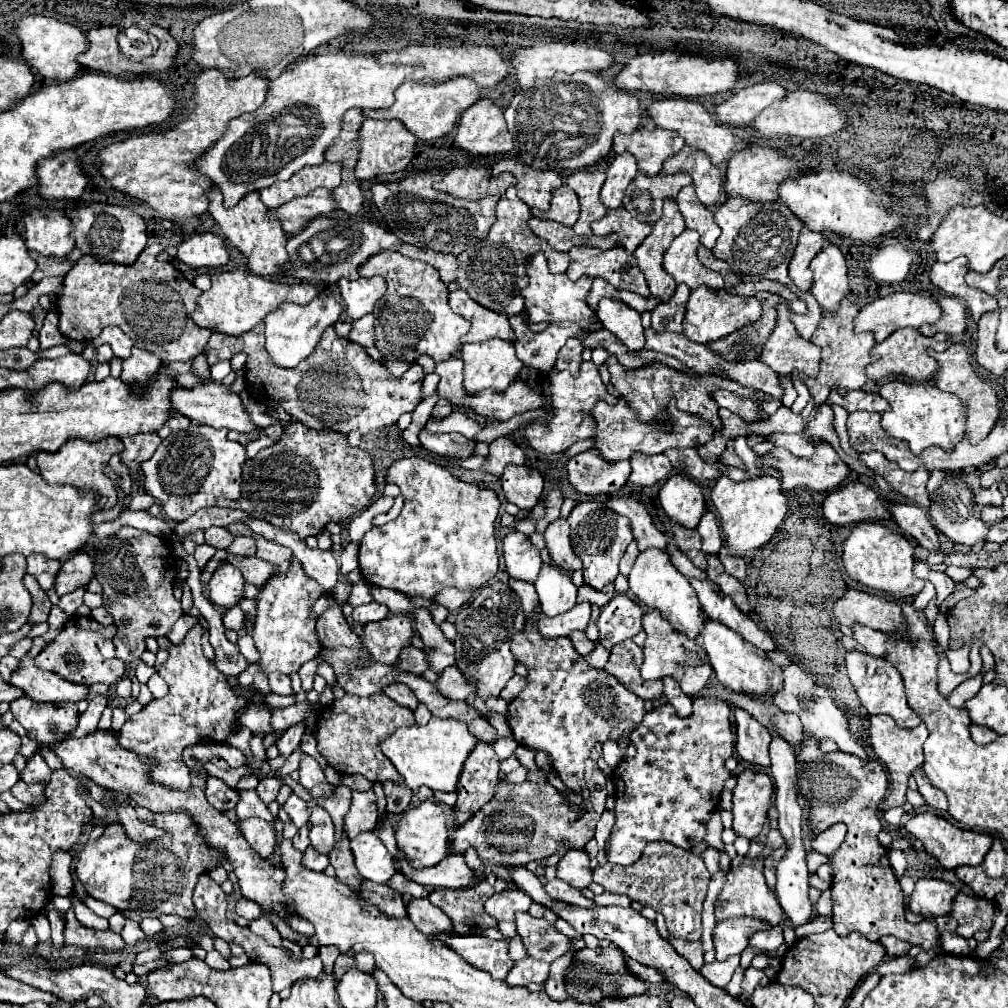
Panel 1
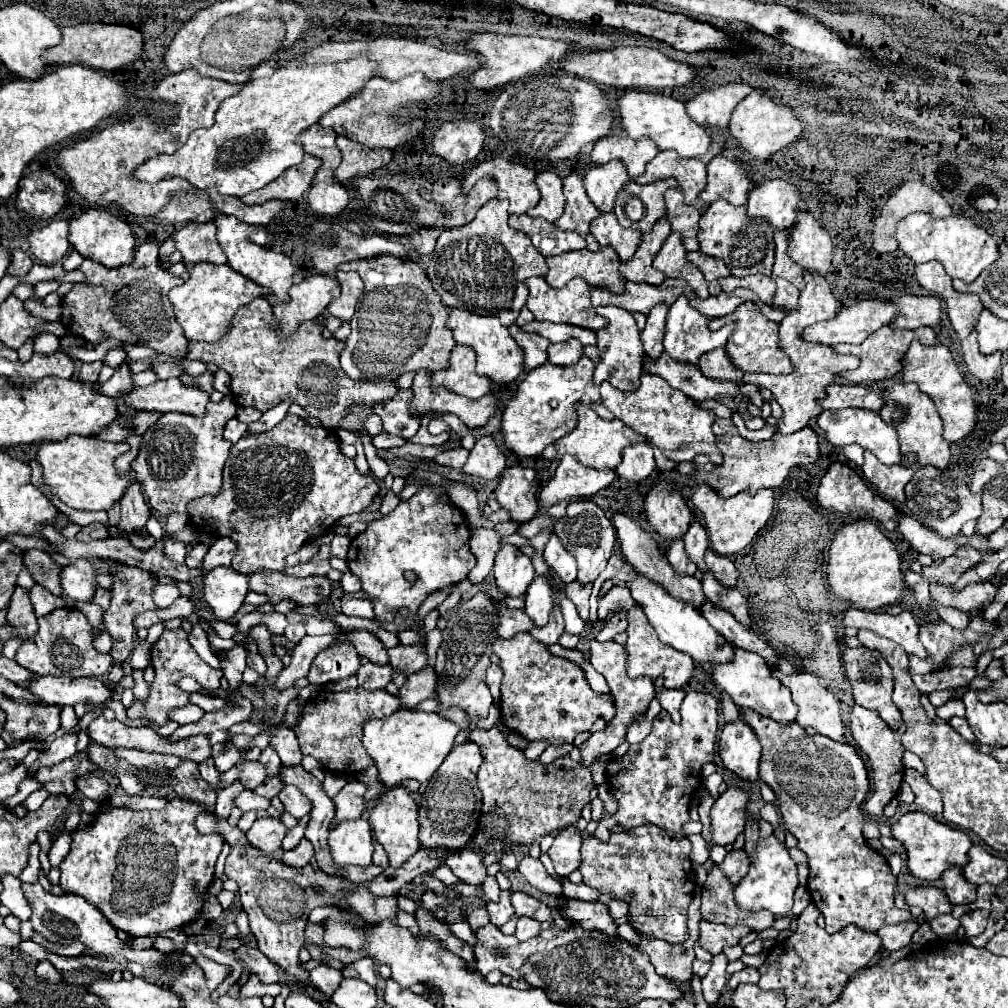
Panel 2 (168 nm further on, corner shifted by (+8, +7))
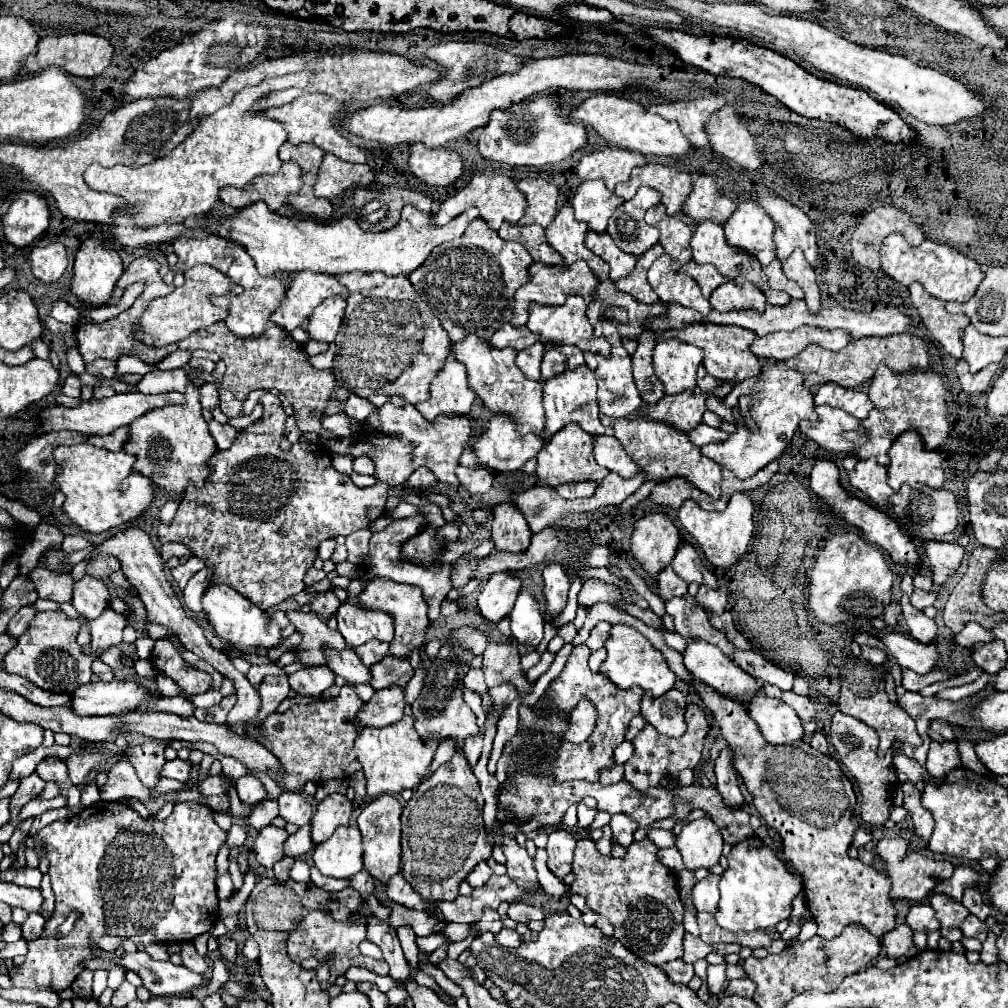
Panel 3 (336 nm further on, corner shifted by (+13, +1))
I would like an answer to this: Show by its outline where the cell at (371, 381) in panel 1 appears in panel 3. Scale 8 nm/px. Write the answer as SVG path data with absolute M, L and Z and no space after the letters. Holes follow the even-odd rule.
M224 322L212 324L200 334L192 334L192 338L186 338L178 344L182 350L210 350L220 356L220 360L226 364L226 374L220 384L220 410L228 418L242 416L244 400L254 390L276 390L286 396L286 400L294 406L296 420L302 432L320 432L322 428L322 416L326 404L332 400L336 390L336 378L332 370L316 370L310 364L310 354L300 346L292 336L280 328L272 326L262 336L256 338L240 338L228 330Z

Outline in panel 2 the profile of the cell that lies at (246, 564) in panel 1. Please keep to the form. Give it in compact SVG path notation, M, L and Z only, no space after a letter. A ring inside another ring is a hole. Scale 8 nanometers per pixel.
M257 572L255 576L249 576L249 586L255 592L267 594L273 604L291 598L299 606L311 606L319 604L321 600L329 600L333 590L333 584L325 576L295 578L281 572Z

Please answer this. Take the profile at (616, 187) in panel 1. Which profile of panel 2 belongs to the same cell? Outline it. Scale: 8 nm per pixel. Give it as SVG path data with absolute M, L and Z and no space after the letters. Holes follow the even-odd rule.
M611 160L603 166L593 166L585 176L585 188L589 200L599 212L611 212L615 206L617 192L629 182L625 166L617 160Z

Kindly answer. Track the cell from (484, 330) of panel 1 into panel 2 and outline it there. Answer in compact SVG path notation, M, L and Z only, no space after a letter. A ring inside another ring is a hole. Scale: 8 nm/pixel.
M451 308L447 328L453 332L453 340L461 346L469 346L477 354L477 374L487 376L493 384L515 382L523 372L523 356L509 330L493 316L475 316L463 308Z

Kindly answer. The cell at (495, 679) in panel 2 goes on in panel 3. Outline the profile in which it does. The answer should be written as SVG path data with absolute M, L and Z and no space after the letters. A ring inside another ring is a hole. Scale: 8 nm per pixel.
M470 668L470 670L468 670L468 674L464 676L464 686L470 688L470 690L474 690L474 692L480 694L480 696L488 692L488 686L486 686L486 682L484 682L484 674L482 674L480 668Z

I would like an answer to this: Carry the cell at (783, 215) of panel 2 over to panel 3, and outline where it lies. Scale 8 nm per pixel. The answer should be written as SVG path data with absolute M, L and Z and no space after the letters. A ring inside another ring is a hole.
M744 200L738 204L736 212L724 224L726 238L732 246L744 248L758 256L762 266L776 258L774 254L774 230L776 224L768 216L768 212L752 200Z

